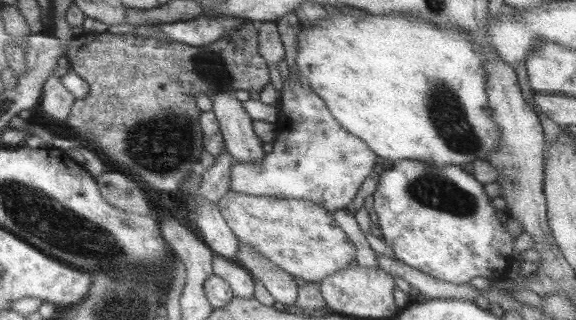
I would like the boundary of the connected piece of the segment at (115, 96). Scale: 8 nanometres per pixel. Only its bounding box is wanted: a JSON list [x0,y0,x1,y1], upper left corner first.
[66,21,272,198]

